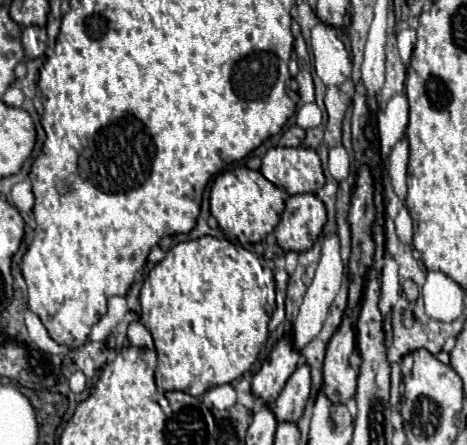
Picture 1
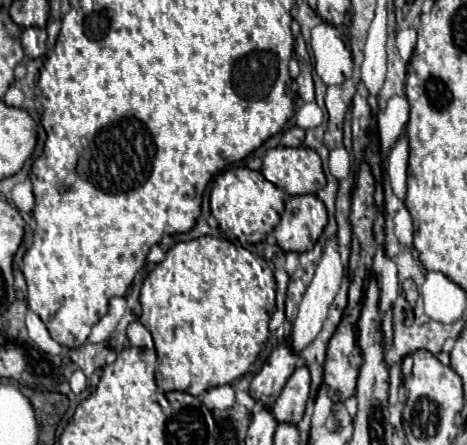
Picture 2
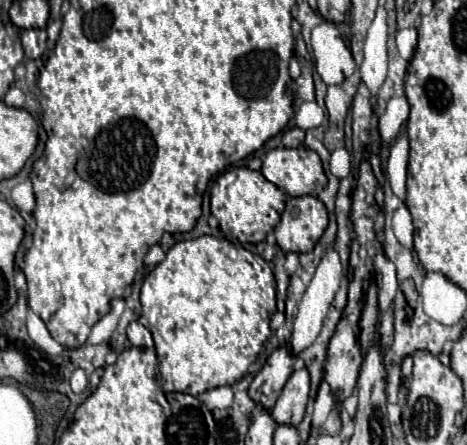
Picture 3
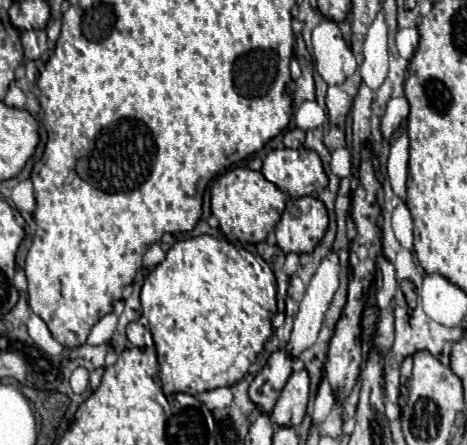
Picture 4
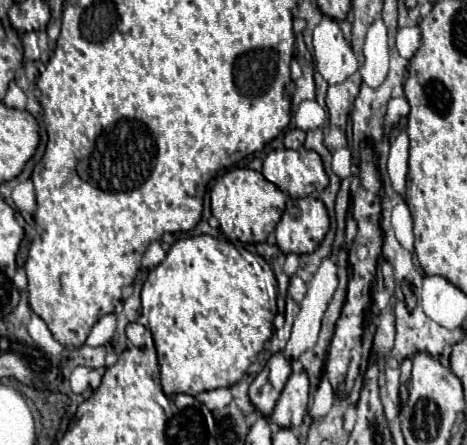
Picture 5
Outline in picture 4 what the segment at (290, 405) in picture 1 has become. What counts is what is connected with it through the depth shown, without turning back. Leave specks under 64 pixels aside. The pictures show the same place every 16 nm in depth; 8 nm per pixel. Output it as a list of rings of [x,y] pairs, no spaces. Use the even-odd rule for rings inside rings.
[[[300,370],[300,372],[294,372],[274,410],[272,410],[272,420],[280,426],[280,424],[288,424],[290,428],[296,428],[300,426],[304,414],[306,414],[306,404],[308,404],[308,386],[310,386],[310,380],[308,380],[308,374],[306,370]]]

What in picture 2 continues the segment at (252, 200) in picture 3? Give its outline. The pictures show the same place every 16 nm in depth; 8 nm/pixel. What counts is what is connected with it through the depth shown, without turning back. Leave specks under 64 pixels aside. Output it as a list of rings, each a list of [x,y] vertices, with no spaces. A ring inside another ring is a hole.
[[[236,166],[222,172],[210,190],[210,208],[212,216],[218,220],[224,234],[232,234],[240,244],[258,244],[266,240],[266,236],[280,222],[280,214],[284,212],[286,194],[268,182],[260,172],[250,170],[246,166]]]

